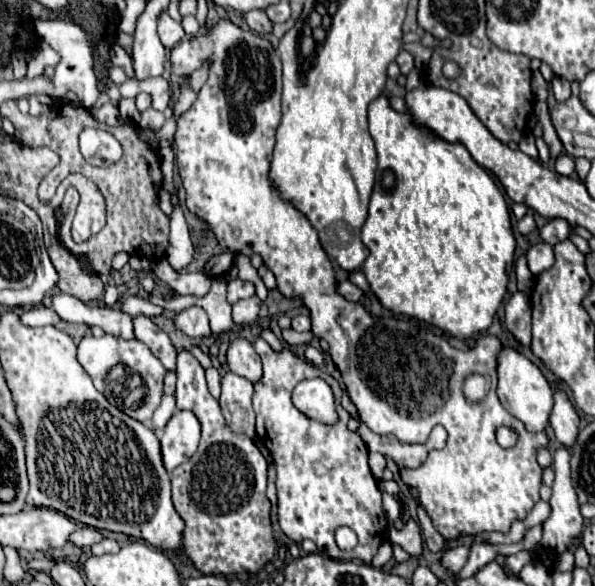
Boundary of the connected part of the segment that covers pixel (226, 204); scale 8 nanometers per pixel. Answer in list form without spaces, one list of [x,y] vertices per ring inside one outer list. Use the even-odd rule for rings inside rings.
[[[219,20],[219,22],[215,22],[211,28],[207,28],[203,34],[183,38],[183,42],[177,44],[177,46],[171,50],[169,60],[171,60],[171,72],[177,74],[177,76],[187,76],[187,72],[195,72],[195,70],[199,70],[201,66],[209,64],[209,78],[207,78],[207,82],[203,84],[203,88],[199,90],[195,104],[193,104],[193,106],[191,106],[191,108],[189,108],[179,120],[177,120],[177,132],[175,132],[177,170],[179,170],[179,176],[181,176],[181,184],[183,184],[183,188],[185,188],[185,204],[187,204],[189,212],[193,212],[195,216],[199,216],[201,220],[205,220],[205,222],[211,226],[211,230],[213,230],[213,234],[215,234],[215,238],[217,238],[217,242],[219,242],[219,246],[221,246],[223,250],[239,252],[239,254],[245,254],[245,256],[259,254],[259,256],[263,258],[263,264],[275,274],[277,288],[279,288],[279,292],[283,294],[283,298],[299,300],[299,302],[309,310],[309,318],[311,318],[311,324],[313,324],[313,334],[329,344],[329,354],[331,354],[331,358],[333,358],[337,370],[339,370],[341,376],[343,376],[343,382],[345,382],[345,386],[347,386],[347,394],[349,394],[351,402],[353,402],[355,408],[357,408],[359,420],[365,422],[365,424],[369,426],[371,432],[381,434],[381,436],[385,436],[385,434],[393,434],[393,436],[397,436],[401,442],[409,442],[409,444],[423,444],[423,442],[427,442],[431,430],[433,430],[437,424],[441,424],[441,426],[447,430],[449,436],[447,436],[447,446],[445,446],[445,448],[441,448],[441,450],[431,450],[429,456],[427,456],[427,460],[425,460],[425,464],[423,464],[421,468],[417,468],[417,470],[401,470],[401,478],[403,478],[403,482],[409,484],[409,486],[415,486],[415,488],[419,490],[419,502],[425,506],[427,514],[431,516],[435,530],[437,530],[439,534],[445,534],[443,538],[447,538],[447,540],[449,540],[449,538],[455,538],[457,532],[461,532],[461,534],[481,534],[481,532],[493,532],[493,530],[497,530],[497,532],[507,534],[509,528],[511,528],[511,524],[513,524],[515,520],[523,520],[523,518],[533,510],[533,506],[539,502],[539,488],[541,488],[541,484],[543,484],[543,482],[541,482],[541,474],[543,474],[543,470],[541,470],[539,464],[537,464],[537,450],[539,450],[539,448],[547,448],[547,444],[549,444],[549,436],[547,436],[545,432],[529,432],[529,430],[525,428],[525,424],[523,424],[521,420],[513,418],[513,414],[509,414],[509,412],[501,406],[501,402],[497,400],[497,394],[495,394],[495,382],[497,382],[497,370],[495,370],[495,368],[497,368],[497,360],[495,360],[495,356],[497,356],[497,350],[501,350],[501,342],[499,342],[499,338],[485,334],[485,336],[479,336],[479,338],[469,346],[469,350],[457,350],[457,348],[453,348],[443,336],[435,334],[433,330],[427,330],[427,340],[425,340],[425,332],[421,332],[419,326],[413,326],[409,320],[397,320],[397,318],[391,318],[387,324],[385,324],[385,322],[379,322],[379,320],[375,320],[375,318],[373,318],[373,316],[371,316],[361,304],[347,302],[347,300],[337,292],[335,268],[333,268],[329,256],[325,254],[323,246],[319,244],[319,238],[317,238],[315,228],[311,226],[311,222],[309,222],[299,210],[295,210],[289,202],[283,202],[281,196],[277,194],[277,190],[275,190],[275,188],[271,186],[271,182],[269,182],[269,162],[271,162],[271,152],[273,152],[273,144],[275,144],[275,130],[277,130],[279,120],[281,120],[281,60],[279,60],[279,56],[275,54],[273,44],[271,44],[265,36],[259,36],[259,34],[255,34],[255,32],[251,32],[251,30],[241,30],[239,26],[235,26],[235,24],[229,22],[229,20]],[[469,374],[491,376],[491,390],[487,392],[487,396],[485,396],[481,402],[469,402],[469,400],[465,398],[465,394],[463,394],[463,382],[465,382],[465,378],[467,378]],[[499,426],[511,426],[511,428],[517,430],[517,434],[519,434],[519,442],[517,442],[513,448],[507,448],[507,450],[505,450],[505,448],[501,448],[501,446],[495,442],[495,428],[499,428]]]

